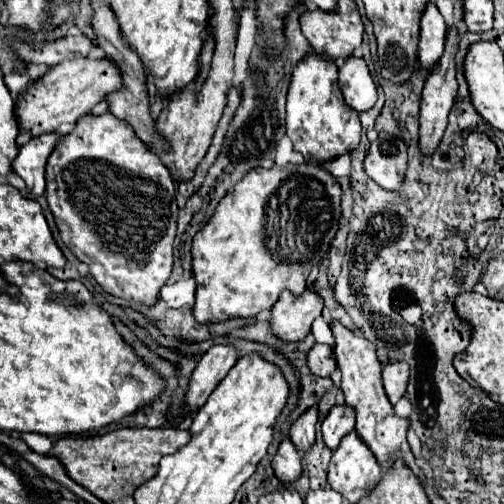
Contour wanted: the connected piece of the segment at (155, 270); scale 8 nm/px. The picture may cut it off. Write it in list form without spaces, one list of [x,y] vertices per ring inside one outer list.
[[[112,114],[80,118],[76,128],[60,138],[56,150],[48,158],[46,196],[64,244],[80,262],[90,266],[90,274],[108,294],[144,304],[156,302],[172,270],[172,242],[178,218],[176,186],[158,154],[134,134],[130,124]]]

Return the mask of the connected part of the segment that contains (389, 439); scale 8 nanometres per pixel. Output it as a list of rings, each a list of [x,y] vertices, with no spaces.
[[[334,320],[330,324],[332,328],[332,334],[336,338],[336,346],[334,346],[334,352],[336,352],[336,360],[338,360],[338,368],[342,372],[342,384],[340,388],[344,390],[344,396],[346,396],[346,404],[350,404],[354,410],[356,410],[356,430],[360,434],[360,438],[368,444],[368,448],[374,452],[374,456],[378,458],[380,466],[388,468],[394,460],[404,460],[412,470],[414,474],[422,480],[424,484],[424,474],[422,470],[414,464],[414,456],[410,452],[410,446],[406,442],[406,428],[408,428],[408,422],[398,418],[394,414],[394,408],[390,404],[390,400],[386,398],[386,392],[384,392],[384,386],[382,386],[382,364],[378,360],[378,354],[376,354],[376,348],[374,348],[374,342],[362,338],[362,336],[356,336],[352,330],[348,330],[340,320]]]

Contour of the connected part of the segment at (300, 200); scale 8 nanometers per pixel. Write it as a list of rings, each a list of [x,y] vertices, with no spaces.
[[[304,164],[298,166],[300,172],[292,172],[292,166],[272,166],[272,168],[254,168],[248,172],[230,194],[226,194],[220,202],[212,218],[206,222],[202,230],[194,236],[192,242],[192,270],[196,276],[196,302],[194,302],[194,318],[202,324],[220,322],[236,316],[256,316],[258,312],[272,308],[272,330],[282,340],[302,340],[306,332],[310,332],[312,322],[322,314],[324,300],[318,296],[314,284],[308,284],[308,276],[312,268],[324,260],[330,242],[338,232],[338,222],[342,216],[340,200],[342,190],[334,176],[322,164]]]

